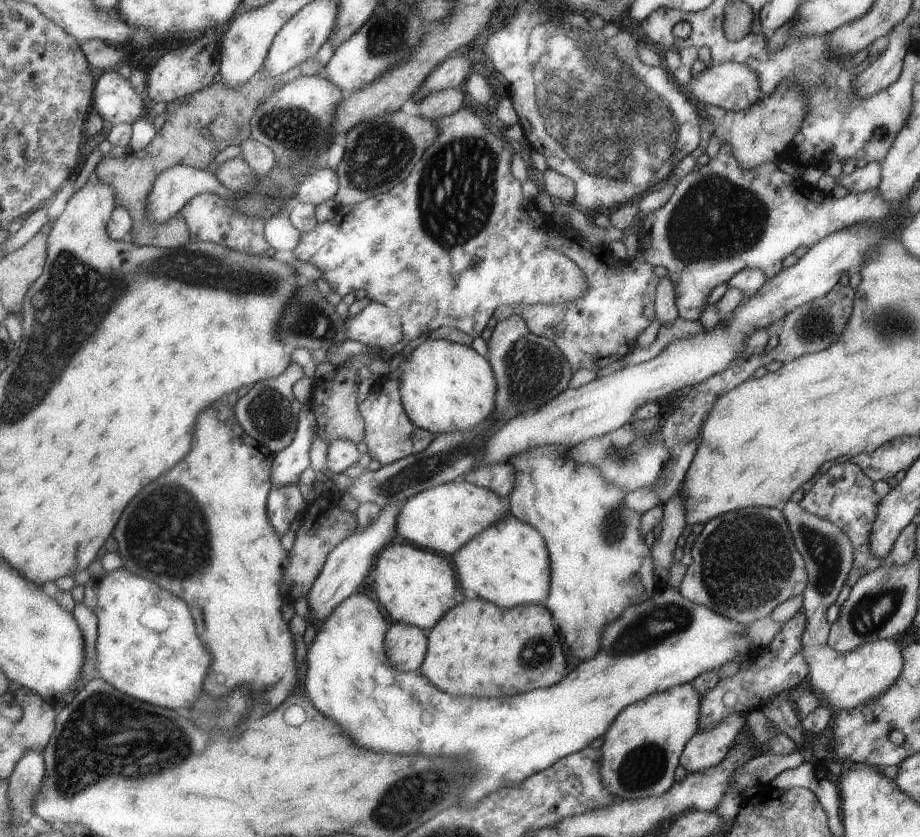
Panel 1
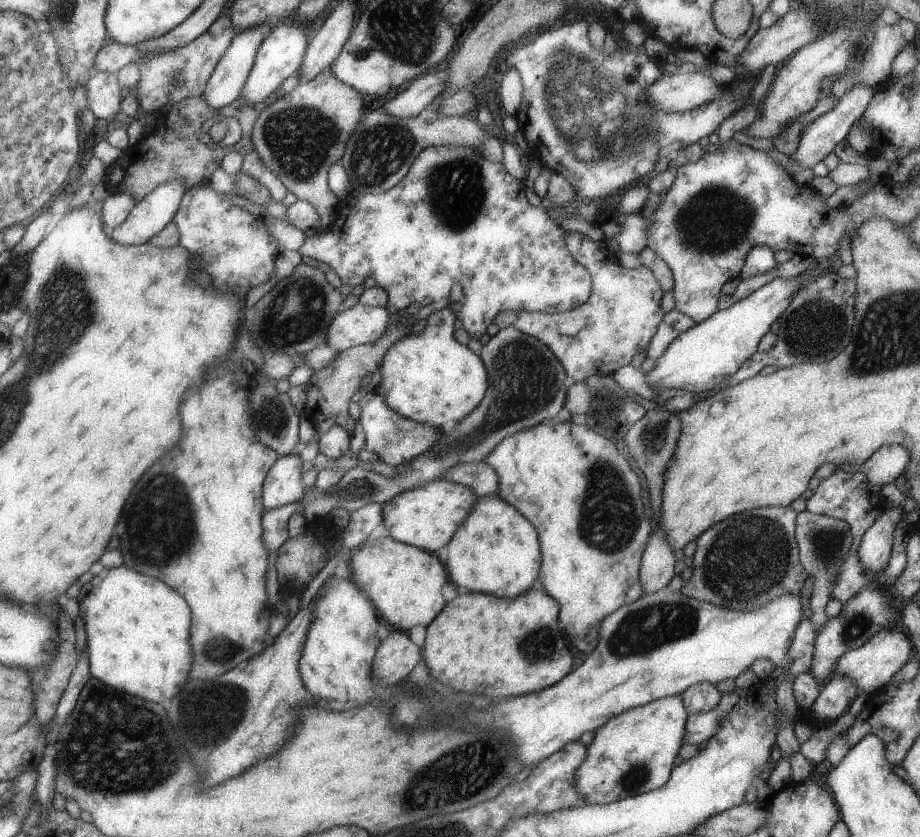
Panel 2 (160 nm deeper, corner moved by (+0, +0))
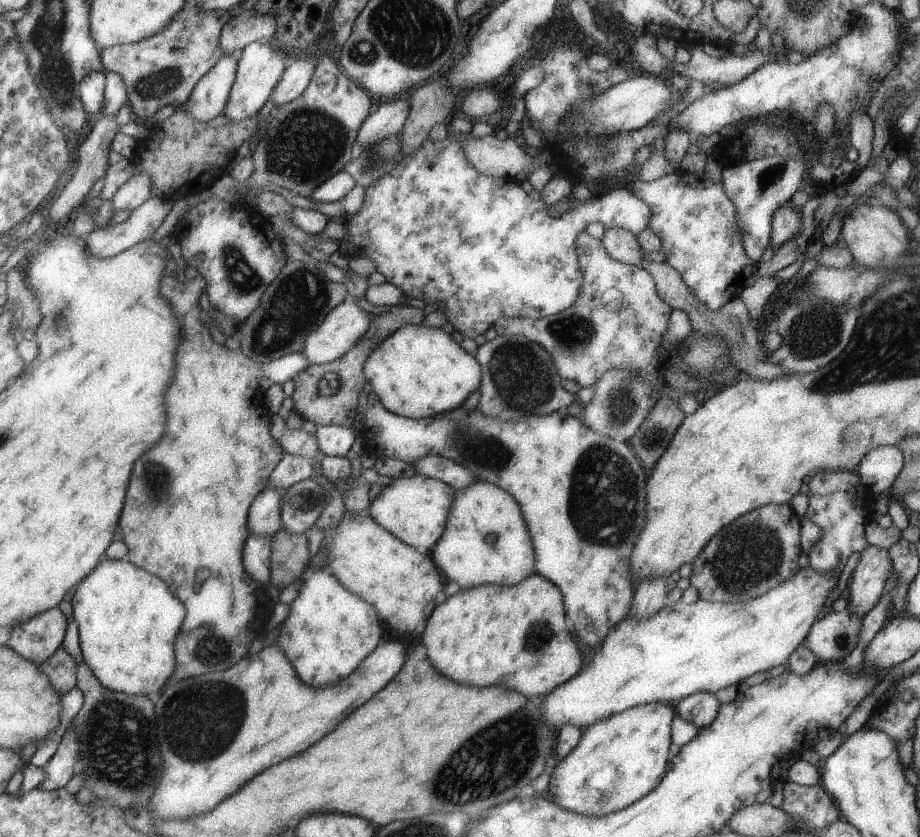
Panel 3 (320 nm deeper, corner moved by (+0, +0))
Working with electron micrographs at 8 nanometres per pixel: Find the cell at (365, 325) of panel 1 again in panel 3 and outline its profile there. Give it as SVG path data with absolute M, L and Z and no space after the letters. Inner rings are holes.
M346 300L335 306L327 312L327 316L323 318L323 322L305 338L305 343L301 354L307 358L309 365L324 364L340 358L351 346L361 338L361 334L365 334L365 330L371 324L371 314L362 310L353 300Z

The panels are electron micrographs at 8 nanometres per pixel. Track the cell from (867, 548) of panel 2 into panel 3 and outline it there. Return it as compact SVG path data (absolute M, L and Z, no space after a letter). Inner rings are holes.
M867 544L858 554L857 566L850 575L844 596L849 612L863 619L884 592L885 580L893 566L887 550Z

